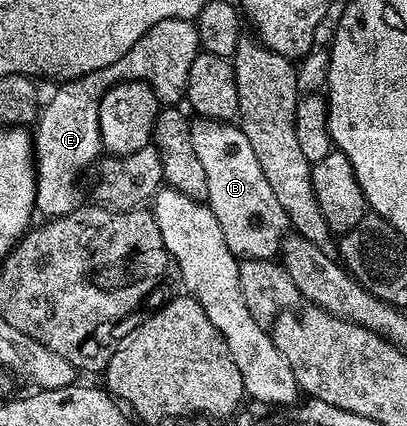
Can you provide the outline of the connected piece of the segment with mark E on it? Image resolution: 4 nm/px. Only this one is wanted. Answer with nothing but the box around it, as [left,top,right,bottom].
[34,18,201,219]

